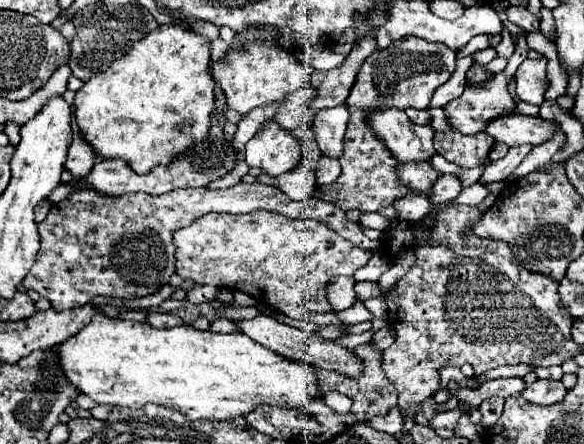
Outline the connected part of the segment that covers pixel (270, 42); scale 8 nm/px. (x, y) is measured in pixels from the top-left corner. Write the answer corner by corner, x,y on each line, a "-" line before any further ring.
249,29
245,33
237,33
237,39
249,41
249,51
237,53
229,49
225,63
213,63
213,79
223,89
229,109
247,115
255,107
285,101
287,95
309,83
313,67
297,61
291,53
281,51
277,41
273,39
273,29

